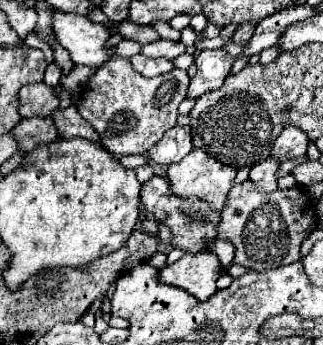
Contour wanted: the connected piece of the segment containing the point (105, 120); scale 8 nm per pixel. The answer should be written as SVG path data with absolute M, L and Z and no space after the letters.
M111 59L109 63L105 63L85 85L81 101L77 103L77 109L81 113L81 117L99 133L103 147L111 153L111 155L143 155L149 151L149 147L153 147L153 143L157 143L161 139L161 135L165 131L169 131L171 127L175 127L177 123L177 107L185 97L189 85L189 75L185 69L173 69L167 75L159 75L159 77L143 77L139 75L129 59Z

